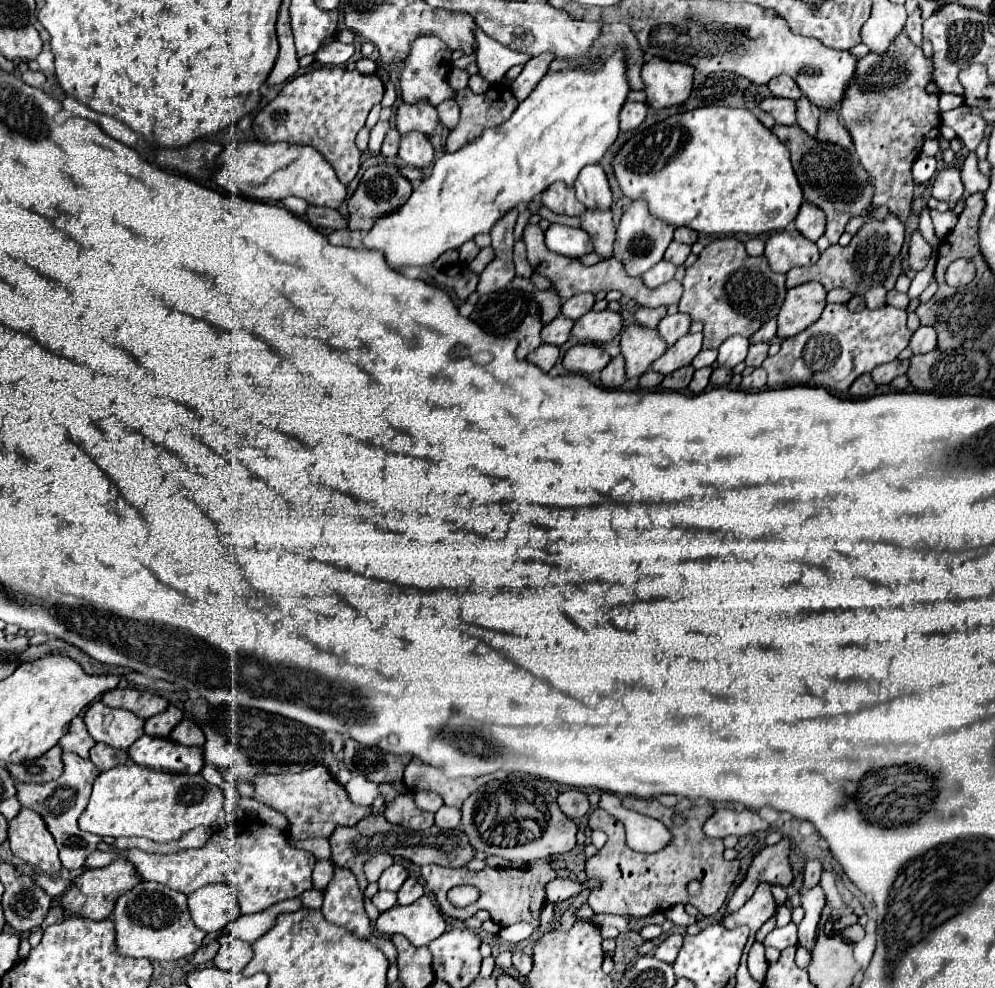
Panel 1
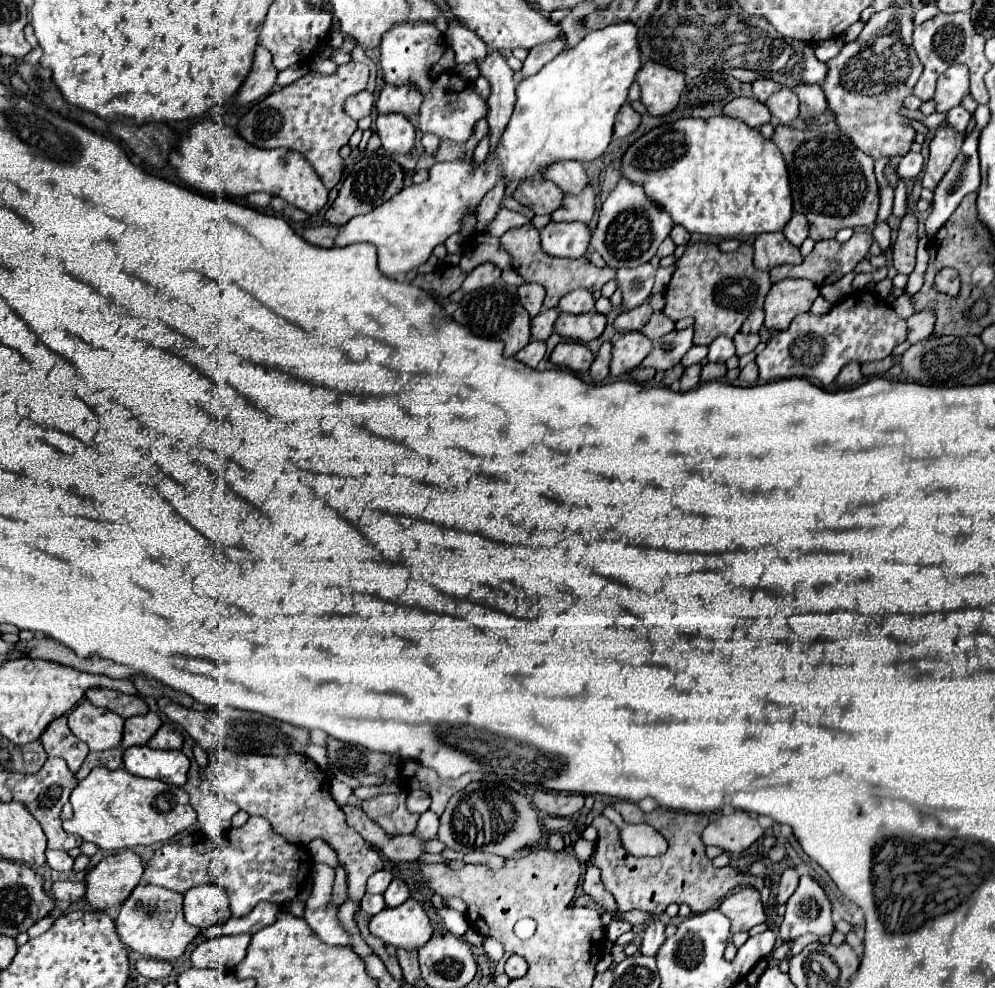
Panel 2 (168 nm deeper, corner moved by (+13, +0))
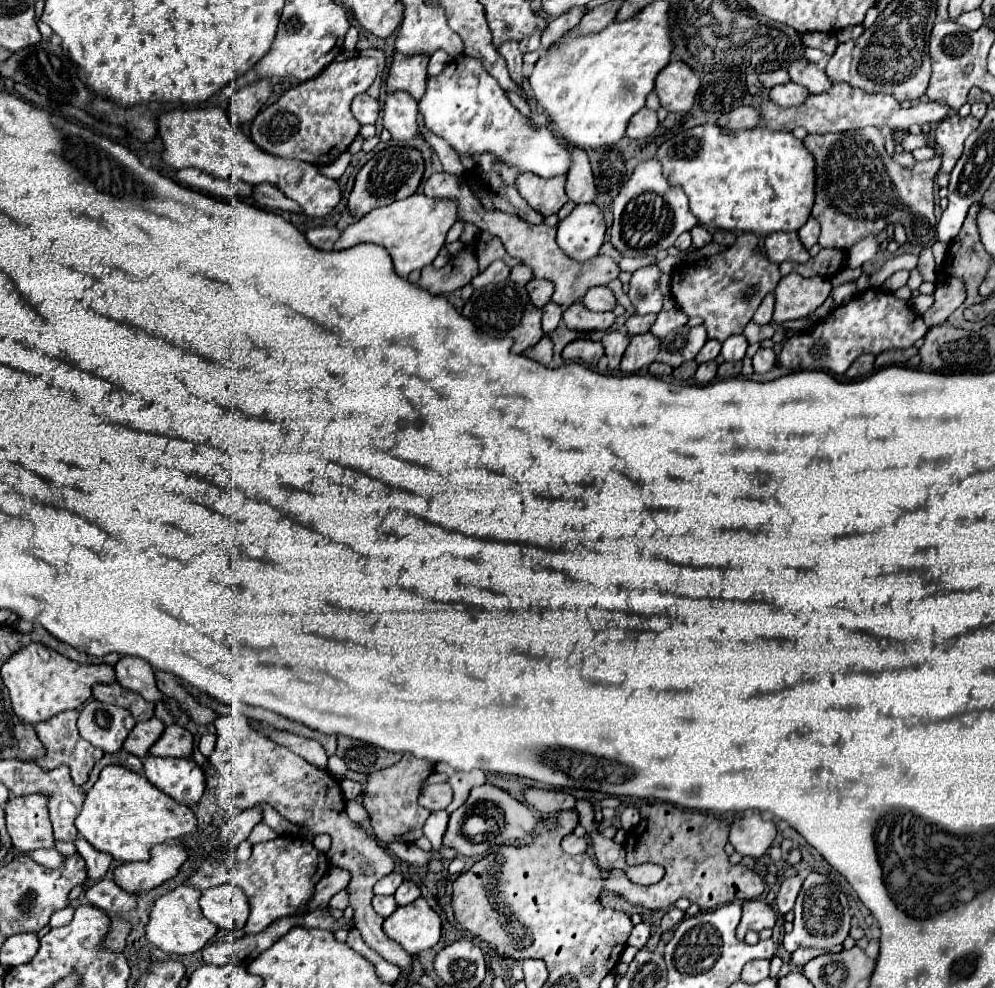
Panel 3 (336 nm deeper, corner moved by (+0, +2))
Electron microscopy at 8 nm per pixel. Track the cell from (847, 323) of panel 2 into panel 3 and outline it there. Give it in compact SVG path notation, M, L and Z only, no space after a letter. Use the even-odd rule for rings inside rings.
M870 288L858 294L846 306L834 308L824 320L820 320L812 332L800 332L786 340L778 358L780 364L792 370L824 370L832 374L844 374L860 354L880 354L892 348L910 348L916 340L924 338L928 326L912 306L892 292L882 288Z

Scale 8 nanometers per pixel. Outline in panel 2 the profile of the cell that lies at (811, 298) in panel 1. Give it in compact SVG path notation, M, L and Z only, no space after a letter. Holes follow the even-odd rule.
M805 278L781 280L771 286L765 300L765 328L787 330L795 316L809 312L819 288Z

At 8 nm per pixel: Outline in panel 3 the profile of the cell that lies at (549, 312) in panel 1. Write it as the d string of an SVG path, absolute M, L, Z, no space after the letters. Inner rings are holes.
M534 278L534 280L530 280L526 284L526 290L528 290L528 296L530 296L532 304L536 308L542 308L546 302L550 302L550 294L552 294L554 286L550 282L546 282L546 280L536 280Z

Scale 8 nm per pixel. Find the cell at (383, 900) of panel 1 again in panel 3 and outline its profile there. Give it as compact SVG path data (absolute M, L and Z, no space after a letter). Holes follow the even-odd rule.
M374 896L372 906L374 906L376 914L380 914L382 918L388 918L398 908L394 902L394 896Z

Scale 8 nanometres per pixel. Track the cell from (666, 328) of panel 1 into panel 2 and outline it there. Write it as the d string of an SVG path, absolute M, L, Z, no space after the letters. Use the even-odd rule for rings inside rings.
M655 312L655 314L651 316L651 320L641 328L641 332L643 332L647 338L651 338L651 340L657 340L657 338L665 336L665 334L671 332L671 330L675 330L675 322L669 320L663 312Z

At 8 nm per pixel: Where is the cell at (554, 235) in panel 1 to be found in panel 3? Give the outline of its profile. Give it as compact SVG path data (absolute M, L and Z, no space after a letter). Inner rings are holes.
M578 204L558 224L558 246L566 256L586 262L598 254L604 234L606 224L600 208L596 204Z

